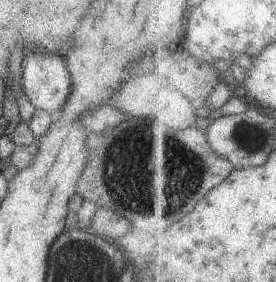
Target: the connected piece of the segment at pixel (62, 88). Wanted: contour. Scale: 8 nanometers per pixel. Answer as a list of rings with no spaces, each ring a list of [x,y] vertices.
[[[41,50],[25,52],[22,73],[24,96],[36,108],[56,115],[73,91],[65,56]]]

